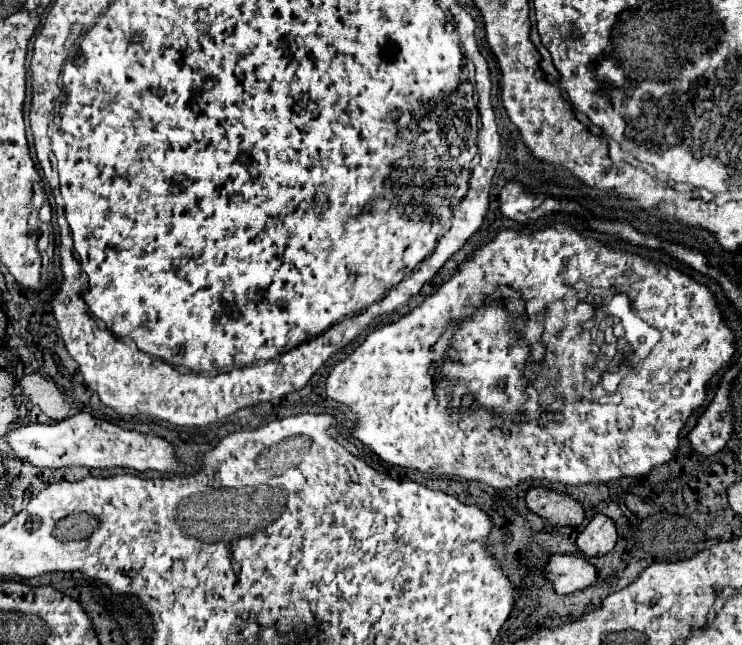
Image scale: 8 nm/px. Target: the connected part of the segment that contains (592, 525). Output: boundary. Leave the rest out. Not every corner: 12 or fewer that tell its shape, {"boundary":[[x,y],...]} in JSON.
{"boundary":[[595,514],[577,534],[585,558],[605,556],[617,542],[609,516]]}

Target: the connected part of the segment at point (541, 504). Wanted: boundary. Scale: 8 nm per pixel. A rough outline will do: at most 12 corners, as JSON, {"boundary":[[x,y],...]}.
{"boundary":[[529,488],[531,512],[553,526],[575,528],[585,518],[583,506],[563,492]]}

